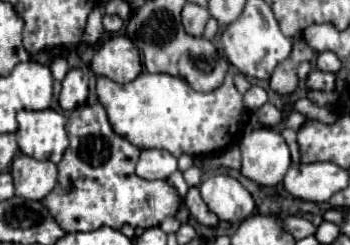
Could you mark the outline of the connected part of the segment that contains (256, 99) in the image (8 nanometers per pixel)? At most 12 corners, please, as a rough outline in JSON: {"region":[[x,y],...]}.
{"region":[[261,86],[245,92],[245,106],[259,110],[267,102],[267,92]]}

